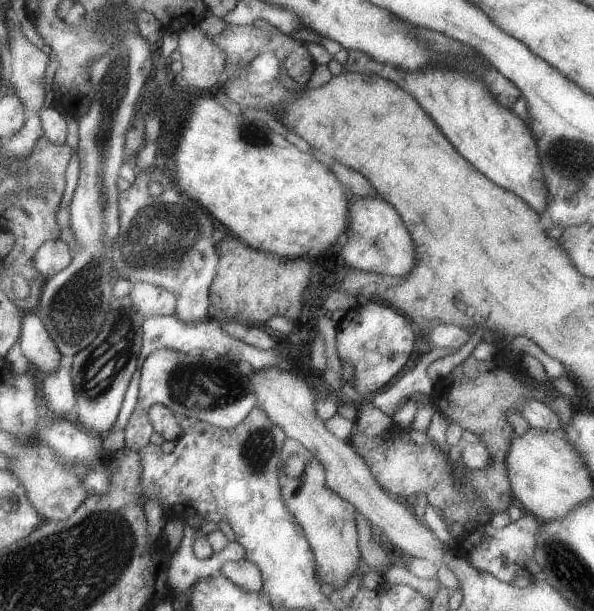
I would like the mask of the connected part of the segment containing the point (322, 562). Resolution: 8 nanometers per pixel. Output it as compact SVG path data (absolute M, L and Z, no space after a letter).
M295 439L284 442L283 461L290 456L299 456L305 460L305 471L299 478L280 476L285 502L296 515L296 521L304 527L308 541L315 554L317 580L321 584L330 584L334 590L345 587L350 577L362 566L362 552L358 547L358 515L360 512L334 490L326 485L326 472L319 459L303 444Z

